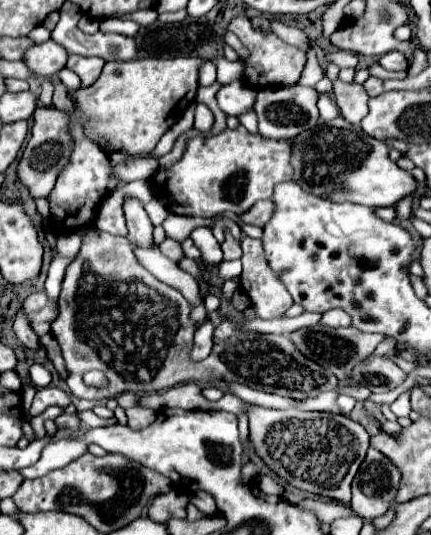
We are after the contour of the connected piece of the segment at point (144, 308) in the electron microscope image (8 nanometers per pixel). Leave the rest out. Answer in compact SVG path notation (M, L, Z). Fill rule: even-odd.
M102 233L96 239L86 237L82 241L82 249L78 257L66 269L66 275L62 281L62 293L58 299L58 317L52 323L52 335L58 341L60 349L64 351L62 357L70 371L70 377L66 379L70 393L78 399L98 401L98 399L116 397L118 393L124 393L124 391L152 393L152 391L170 389L172 385L178 385L184 381L226 379L226 381L236 381L266 393L276 393L276 395L292 397L292 399L306 399L306 397L318 397L320 393L338 387L336 375L328 373L314 361L300 355L300 351L292 345L292 341L286 335L242 337L246 333L240 331L230 321L222 321L220 327L214 331L214 349L210 357L200 363L190 363L188 351L192 347L194 321L188 315L190 315L190 305L182 297L182 293L158 281L150 271L146 271L136 259L134 249L126 237L114 237L108 233ZM90 369L102 371L108 379L108 385L86 387L82 383L82 373Z

